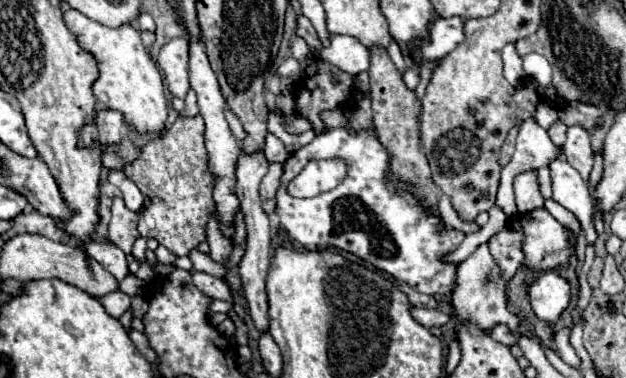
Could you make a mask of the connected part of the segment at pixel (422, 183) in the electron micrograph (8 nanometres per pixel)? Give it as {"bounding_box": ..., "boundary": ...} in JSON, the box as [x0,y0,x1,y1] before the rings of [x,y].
{"bounding_box":[369,48,437,214],"boundary":[[[371,48],[369,54],[371,54],[369,78],[371,78],[371,98],[373,98],[373,126],[377,130],[377,136],[393,156],[391,172],[397,178],[415,184],[417,194],[437,214],[437,186],[431,180],[431,170],[423,152],[421,132],[419,132],[421,100],[413,90],[405,86],[401,72],[395,68],[395,64],[387,54],[387,48]]]}

